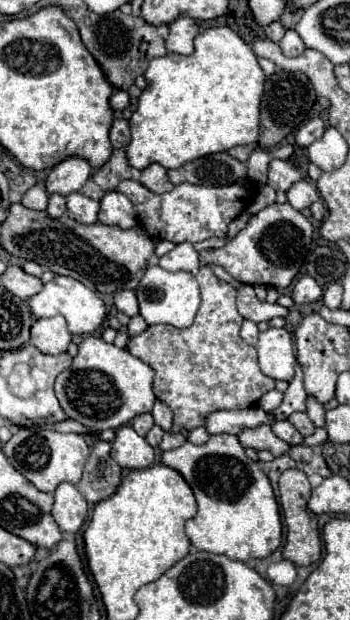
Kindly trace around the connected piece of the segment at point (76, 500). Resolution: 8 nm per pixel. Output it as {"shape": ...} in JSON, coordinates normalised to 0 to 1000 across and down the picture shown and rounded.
{"shape":[[[171,781],[154,794],[149,832],[177,858],[211,861],[234,852],[251,829],[246,803],[217,790],[211,781]]]}

